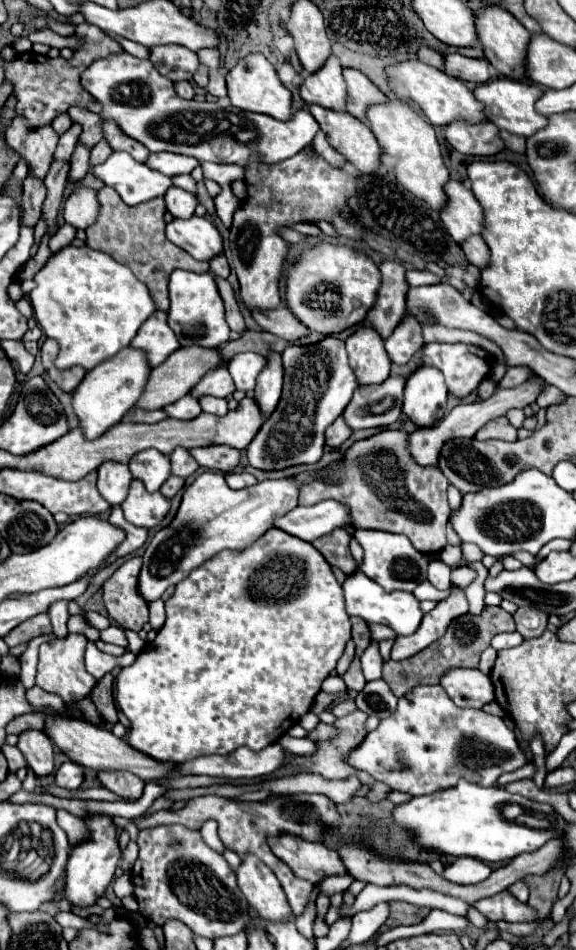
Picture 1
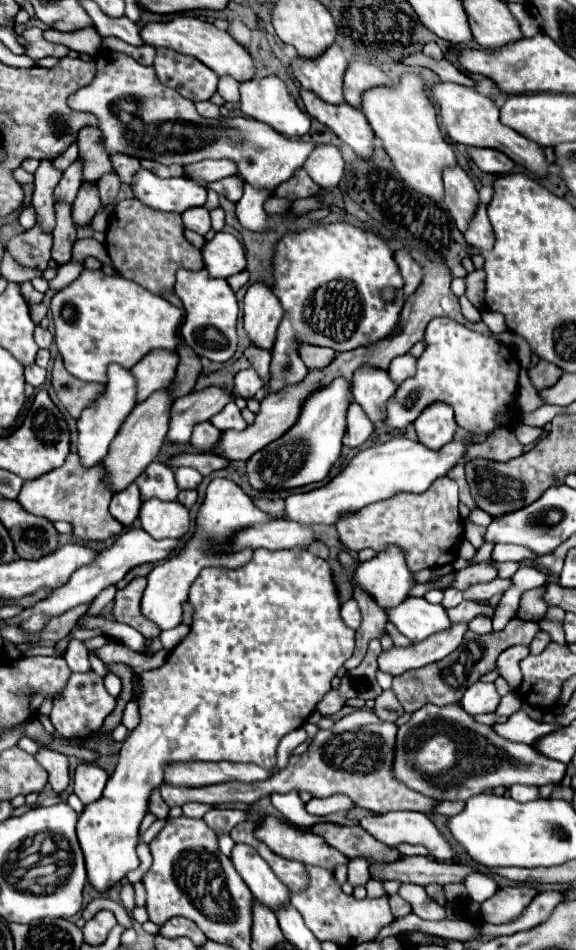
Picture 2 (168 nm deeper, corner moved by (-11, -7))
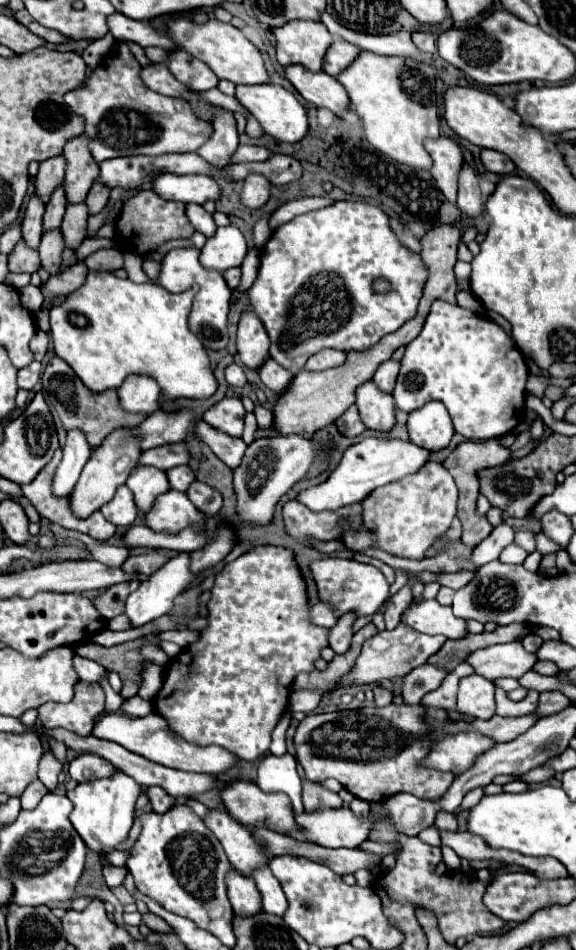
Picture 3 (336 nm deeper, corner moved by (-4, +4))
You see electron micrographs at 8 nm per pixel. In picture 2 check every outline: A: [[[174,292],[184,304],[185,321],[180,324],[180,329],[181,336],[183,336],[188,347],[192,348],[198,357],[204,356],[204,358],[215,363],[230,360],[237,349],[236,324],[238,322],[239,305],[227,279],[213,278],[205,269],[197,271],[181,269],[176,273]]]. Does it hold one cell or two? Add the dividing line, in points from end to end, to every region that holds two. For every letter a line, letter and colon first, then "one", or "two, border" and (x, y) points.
A: one

